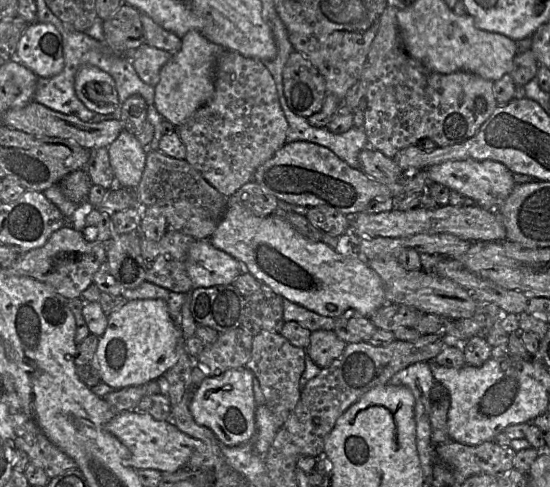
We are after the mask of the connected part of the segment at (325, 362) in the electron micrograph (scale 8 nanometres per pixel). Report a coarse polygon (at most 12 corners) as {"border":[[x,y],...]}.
{"border":[[333,330],[311,332],[306,352],[323,369],[346,345]]}

